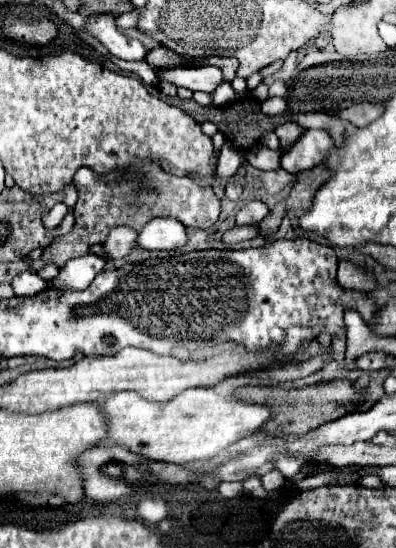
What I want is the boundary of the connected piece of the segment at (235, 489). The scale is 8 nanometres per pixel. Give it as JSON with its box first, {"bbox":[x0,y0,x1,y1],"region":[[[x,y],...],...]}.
{"bbox":[217,482,243,498],"region":[[[225,482],[225,484],[219,484],[217,490],[225,498],[235,498],[235,496],[239,496],[243,492],[243,484],[241,482]]]}

